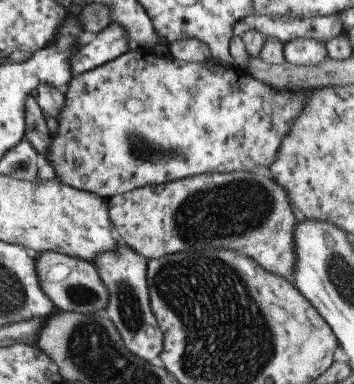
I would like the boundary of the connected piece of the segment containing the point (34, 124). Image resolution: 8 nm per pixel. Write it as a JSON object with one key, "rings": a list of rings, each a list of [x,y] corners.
{"rings":[[[31,93],[27,95],[25,101],[25,132],[24,138],[41,156],[46,155],[51,134],[47,127],[44,112],[39,106],[37,99]]]}

